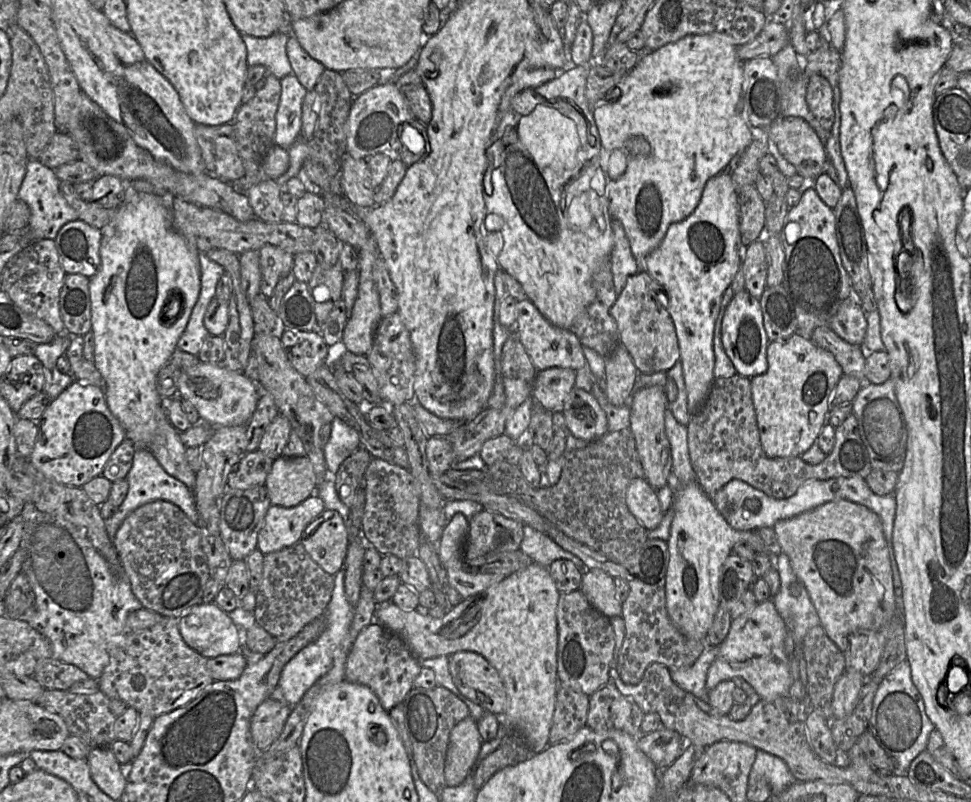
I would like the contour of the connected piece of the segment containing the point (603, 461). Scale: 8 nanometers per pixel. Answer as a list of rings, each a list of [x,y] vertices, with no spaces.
[[[631,429],[607,432],[582,449],[566,451],[565,464],[559,481],[547,488],[533,488],[524,478],[518,465],[505,460],[485,467],[483,478],[463,482],[447,474],[431,477],[437,490],[446,500],[478,500],[481,495],[495,494],[514,499],[544,517],[570,538],[592,548],[616,563],[623,563],[647,540],[647,529],[629,511],[626,492],[630,482],[643,478]]]

